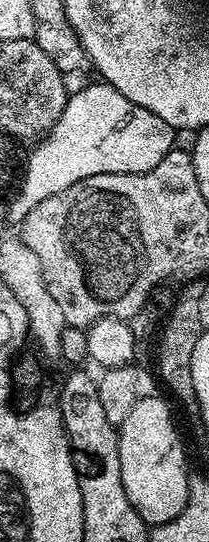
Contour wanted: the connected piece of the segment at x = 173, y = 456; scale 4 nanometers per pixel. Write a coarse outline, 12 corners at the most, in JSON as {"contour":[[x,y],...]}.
{"contour":[[141,395],[118,427],[122,486],[145,524],[188,501],[172,408]]}

